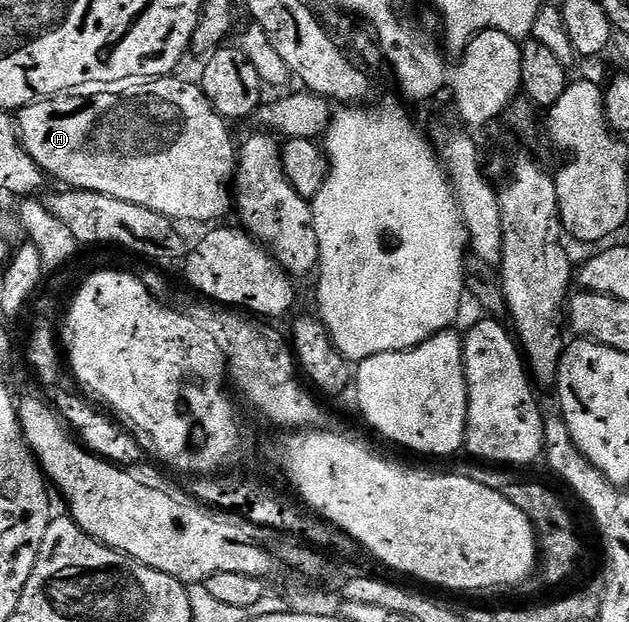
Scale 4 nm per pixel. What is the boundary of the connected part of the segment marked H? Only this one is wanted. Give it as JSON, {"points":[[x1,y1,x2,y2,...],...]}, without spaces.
{"points":[[169,75,153,77,125,89,128,89,125,93,96,91,89,101,79,101,76,98,79,96,72,95,65,105,59,105,56,99,41,99,24,106,18,113,21,145,42,172,51,180,53,177,61,181,64,187,126,199,126,203,150,207,150,211,158,211,177,223,216,223,219,217,231,214,238,145,235,140,232,142,229,122,214,111,199,84,191,85,180,75]]}

